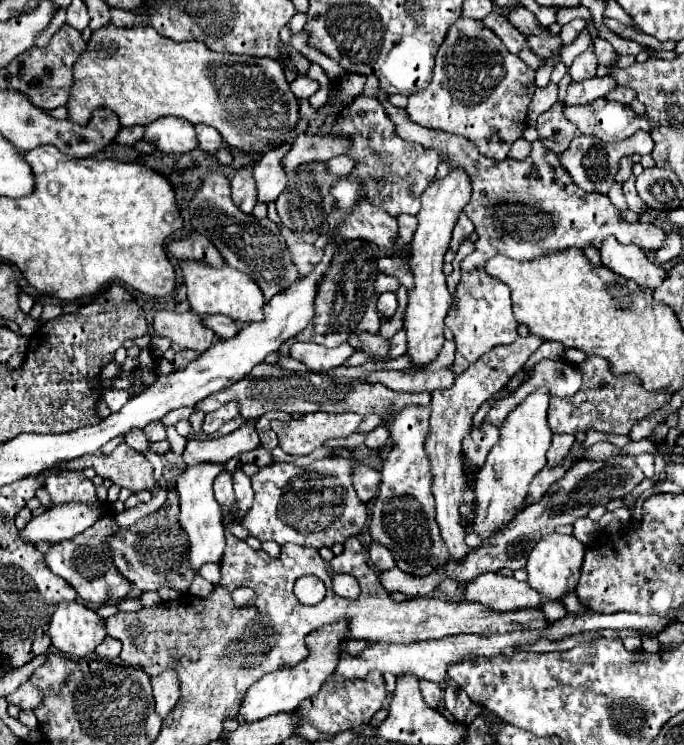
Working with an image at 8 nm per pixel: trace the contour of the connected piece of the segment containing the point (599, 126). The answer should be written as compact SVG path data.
M599 98L585 106L565 106L563 114L583 136L595 136L603 142L621 142L637 130L651 130L645 116L637 116L629 106Z

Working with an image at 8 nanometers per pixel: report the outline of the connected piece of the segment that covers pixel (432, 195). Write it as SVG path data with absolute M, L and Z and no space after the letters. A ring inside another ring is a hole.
M453 168L445 178L435 180L435 184L431 184L431 188L427 188L427 192L423 192L421 196L421 210L417 212L419 226L411 240L411 252L415 260L415 272L413 272L415 288L409 292L409 306L405 314L405 328L409 338L407 354L411 356L413 362L411 370L417 370L423 364L435 360L437 352L445 342L443 318L447 316L453 298L445 284L443 256L449 250L453 226L457 224L457 218L463 212L463 206L469 202L469 198L471 198L471 180L463 168Z

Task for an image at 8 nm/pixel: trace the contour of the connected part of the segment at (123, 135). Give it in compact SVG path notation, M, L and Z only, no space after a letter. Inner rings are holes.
M133 126L133 128L121 128L119 134L115 136L115 142L117 144L133 145L135 142L141 140L141 134L143 134L143 126Z

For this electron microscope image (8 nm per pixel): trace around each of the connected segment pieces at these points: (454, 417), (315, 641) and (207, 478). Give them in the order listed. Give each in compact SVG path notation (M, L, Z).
M529 334L525 338L517 338L511 344L501 344L491 348L491 352L483 354L471 368L467 368L463 374L455 376L453 386L447 390L435 390L431 396L431 436L427 436L427 454L431 456L431 470L433 470L433 496L437 504L437 524L441 528L443 544L449 550L447 562L459 562L469 554L469 546L465 544L467 532L463 518L459 514L459 506L463 502L463 496L473 488L467 470L463 468L463 448L461 442L467 434L471 434L471 418L481 408L483 402L487 402L493 394L497 394L513 374L517 374L527 358L541 346L541 338L535 334Z
M337 622L331 626L321 628L319 632L311 634L307 638L307 644L311 648L309 656L305 660L301 660L297 666L293 668L283 668L279 672L271 672L265 674L261 680L257 680L245 694L243 704L241 704L241 716L251 722L251 720L263 720L267 716L273 714L281 714L281 712L295 712L297 706L305 700L311 698L319 692L319 688L323 686L323 682L331 676L331 672L335 670L335 660L339 660L339 644L343 640L345 634L345 622Z
M197 464L189 466L175 484L175 490L179 494L179 524L185 530L189 538L189 564L195 574L199 574L199 568L207 562L221 562L223 552L225 552L225 534L223 534L223 516L221 516L221 506L217 504L213 496L213 480L215 476L223 472L221 464Z

